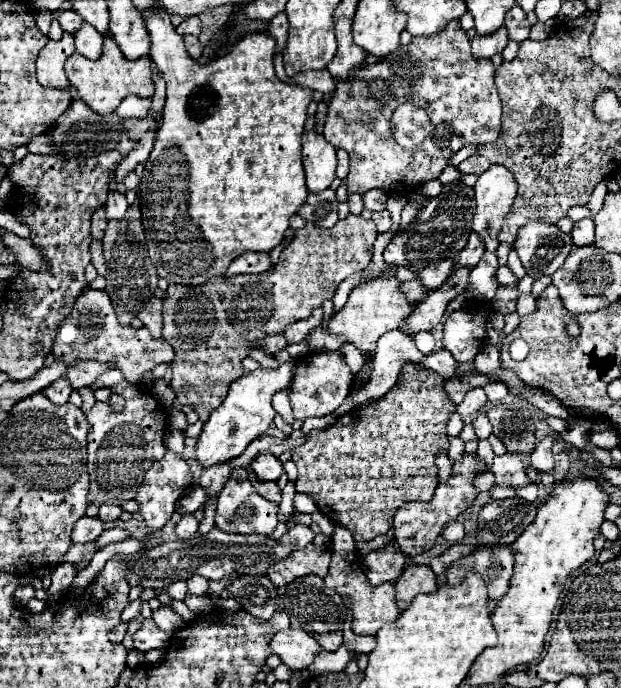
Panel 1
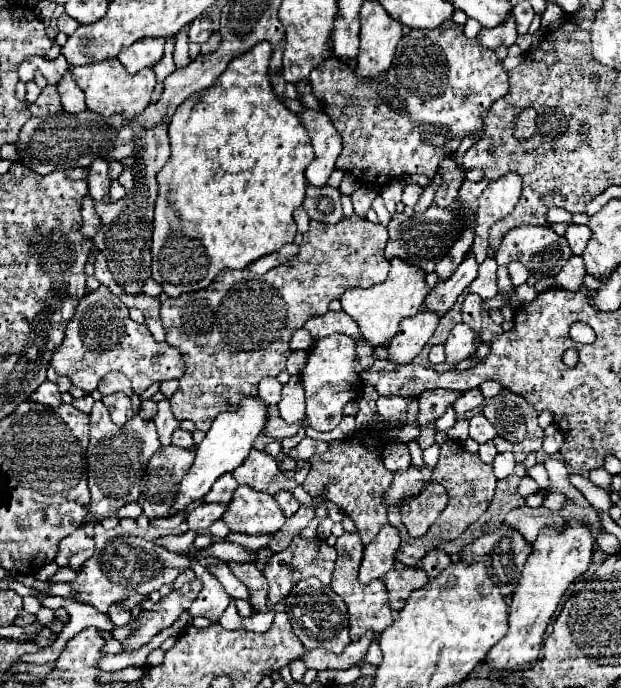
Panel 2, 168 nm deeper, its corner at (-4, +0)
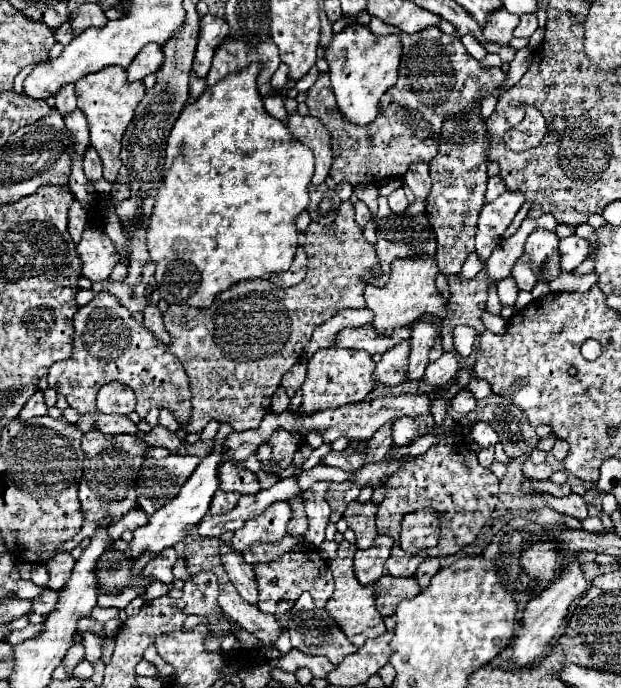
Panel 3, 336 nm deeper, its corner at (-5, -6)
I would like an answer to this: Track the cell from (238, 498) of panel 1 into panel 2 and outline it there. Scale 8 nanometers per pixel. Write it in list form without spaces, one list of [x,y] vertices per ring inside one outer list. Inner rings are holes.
[[[238,486],[230,508],[224,514],[224,522],[232,532],[240,534],[274,534],[284,526],[286,516],[274,496]]]

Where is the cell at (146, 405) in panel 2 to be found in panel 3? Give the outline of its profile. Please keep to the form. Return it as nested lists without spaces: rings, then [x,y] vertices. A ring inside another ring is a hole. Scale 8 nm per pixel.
[[[157,424],[157,426],[151,428],[151,431],[145,434],[145,440],[147,440],[149,446],[165,446],[171,452],[179,450],[179,446],[181,446],[181,440],[177,438],[177,434],[171,432],[171,430],[167,430],[161,424]]]

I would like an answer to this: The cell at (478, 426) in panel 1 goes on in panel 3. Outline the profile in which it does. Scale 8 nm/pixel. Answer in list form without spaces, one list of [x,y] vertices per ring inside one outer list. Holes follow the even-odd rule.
[[[475,422],[473,428],[471,428],[471,438],[481,446],[481,448],[493,448],[499,440],[497,440],[497,434],[495,430],[485,424],[485,422]]]

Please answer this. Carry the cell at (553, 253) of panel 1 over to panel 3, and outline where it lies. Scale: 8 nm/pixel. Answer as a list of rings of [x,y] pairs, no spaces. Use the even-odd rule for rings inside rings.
[[[535,230],[527,236],[525,254],[531,258],[531,270],[539,282],[553,282],[561,270],[559,238],[555,232]]]

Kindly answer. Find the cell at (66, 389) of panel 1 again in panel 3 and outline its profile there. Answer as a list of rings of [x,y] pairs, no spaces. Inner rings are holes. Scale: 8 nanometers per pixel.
[[[39,390],[39,392],[35,392],[35,394],[27,400],[25,408],[23,408],[21,414],[19,414],[19,420],[21,420],[21,422],[29,422],[33,416],[43,416],[43,414],[47,414],[47,410],[49,410],[49,406],[45,404],[43,392]]]

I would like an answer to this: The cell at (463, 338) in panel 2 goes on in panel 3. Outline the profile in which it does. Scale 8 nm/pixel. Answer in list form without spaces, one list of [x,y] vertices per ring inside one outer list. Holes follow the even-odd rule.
[[[451,350],[451,352],[443,352],[443,356],[437,360],[437,362],[431,362],[427,364],[425,368],[425,376],[423,380],[441,388],[443,384],[451,382],[455,378],[459,370],[459,362],[457,362],[457,352]]]

